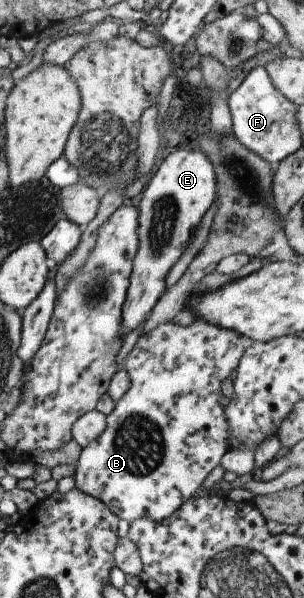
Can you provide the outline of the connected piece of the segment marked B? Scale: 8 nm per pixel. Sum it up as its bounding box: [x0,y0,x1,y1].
[73,318,244,522]

